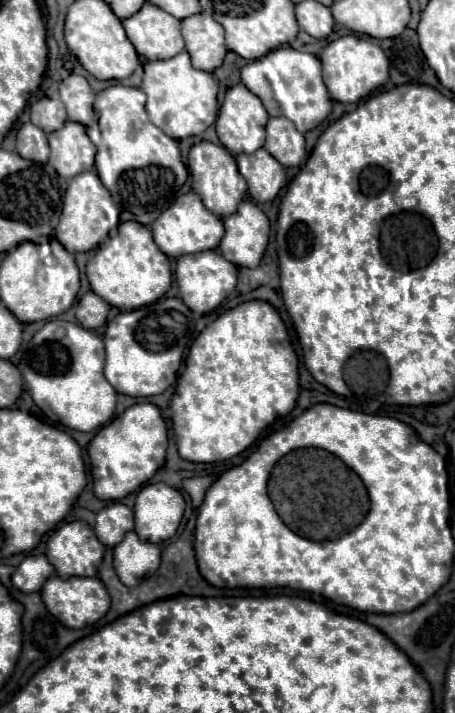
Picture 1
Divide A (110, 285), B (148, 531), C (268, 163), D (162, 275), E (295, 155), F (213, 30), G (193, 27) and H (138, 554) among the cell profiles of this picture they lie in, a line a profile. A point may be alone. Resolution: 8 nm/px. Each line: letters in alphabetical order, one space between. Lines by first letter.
A D
B
C
E
F G
H

